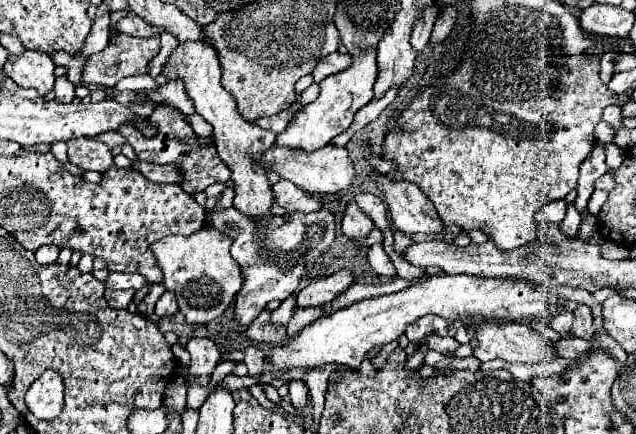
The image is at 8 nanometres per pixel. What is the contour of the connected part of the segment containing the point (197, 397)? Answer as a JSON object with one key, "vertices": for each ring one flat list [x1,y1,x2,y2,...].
{"vertices":[[186,374,180,375,179,377,185,380,185,382,190,382,187,393,187,408,199,410,205,399,210,394,211,389,199,389,199,385,197,382,195,382,195,379,193,379,194,381,192,382,192,379,189,379]]}

